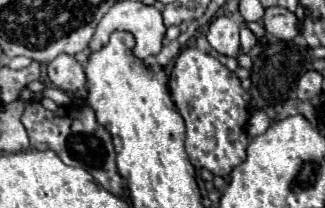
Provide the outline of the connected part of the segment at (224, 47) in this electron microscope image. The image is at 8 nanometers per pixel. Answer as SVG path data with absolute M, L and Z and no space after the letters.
M218 16L208 26L206 38L210 46L224 54L224 56L238 56L240 54L240 36L238 36L238 24L228 16Z

